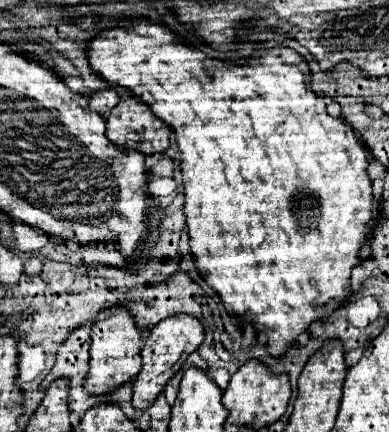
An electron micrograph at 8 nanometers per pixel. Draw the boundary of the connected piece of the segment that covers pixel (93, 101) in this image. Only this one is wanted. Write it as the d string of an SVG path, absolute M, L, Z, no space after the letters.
M105 89L105 91L97 91L91 99L89 99L89 105L93 111L101 113L103 117L107 117L111 113L111 109L119 103L119 95L117 91L113 89Z

